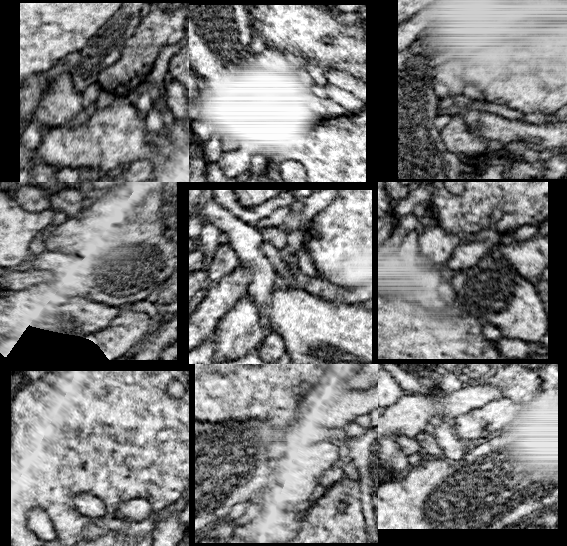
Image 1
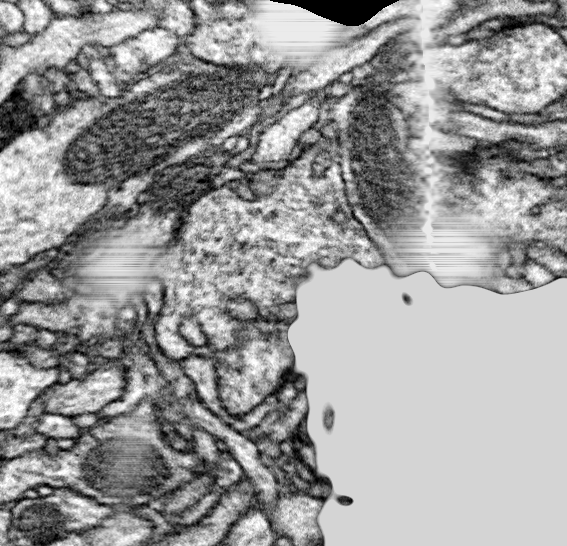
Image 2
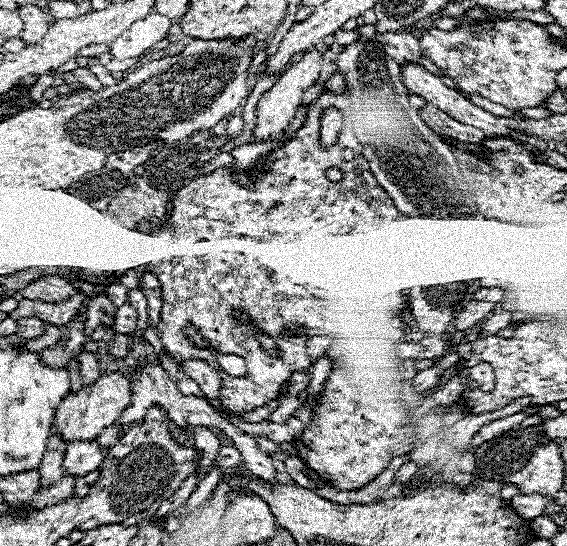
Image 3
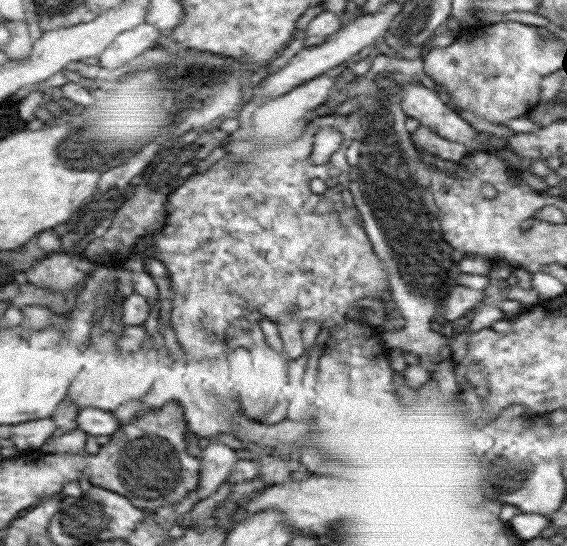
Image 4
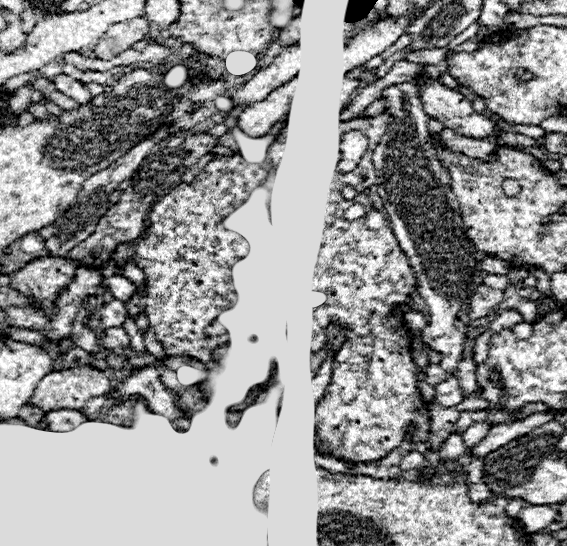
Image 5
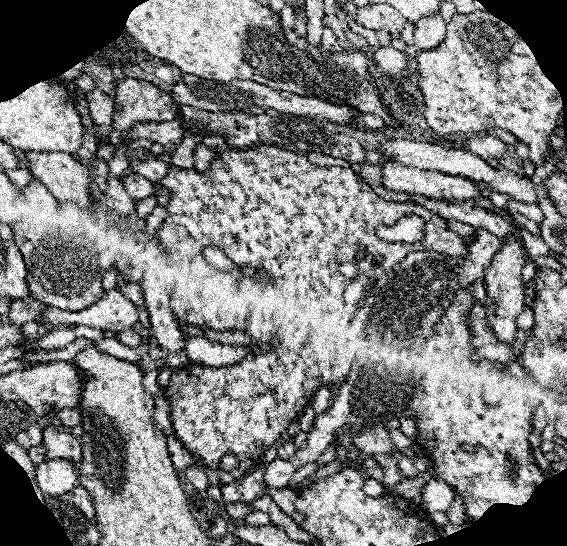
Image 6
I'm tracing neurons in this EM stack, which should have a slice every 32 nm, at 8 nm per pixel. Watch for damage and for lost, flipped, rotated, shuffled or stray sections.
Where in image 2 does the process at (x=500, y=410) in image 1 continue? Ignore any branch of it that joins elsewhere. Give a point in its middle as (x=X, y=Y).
(x=140, y=55)

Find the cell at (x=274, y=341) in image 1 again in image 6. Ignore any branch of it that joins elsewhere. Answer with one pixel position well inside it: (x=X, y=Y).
(x=70, y=417)

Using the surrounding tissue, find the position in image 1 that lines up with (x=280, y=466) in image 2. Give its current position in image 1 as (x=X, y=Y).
(x=282, y=257)

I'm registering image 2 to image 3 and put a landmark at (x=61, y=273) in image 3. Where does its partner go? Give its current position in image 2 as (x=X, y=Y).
(x=58, y=270)

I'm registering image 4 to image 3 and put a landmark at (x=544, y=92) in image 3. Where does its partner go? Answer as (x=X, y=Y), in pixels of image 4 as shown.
(x=528, y=101)

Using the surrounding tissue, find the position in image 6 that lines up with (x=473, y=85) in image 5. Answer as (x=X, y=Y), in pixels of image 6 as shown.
(x=537, y=305)

